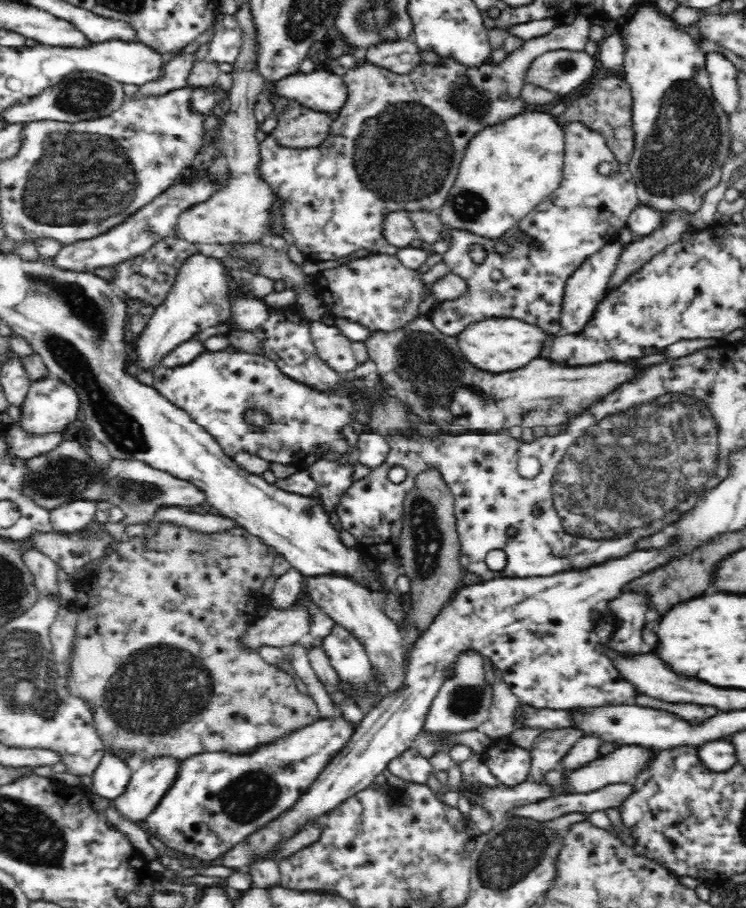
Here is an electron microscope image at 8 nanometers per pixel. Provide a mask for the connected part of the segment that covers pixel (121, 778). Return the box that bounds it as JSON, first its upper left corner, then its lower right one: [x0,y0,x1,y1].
[91,752,132,800]

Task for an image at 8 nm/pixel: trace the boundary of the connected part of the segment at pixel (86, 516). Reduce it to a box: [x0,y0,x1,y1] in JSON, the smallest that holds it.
[50,499,98,533]

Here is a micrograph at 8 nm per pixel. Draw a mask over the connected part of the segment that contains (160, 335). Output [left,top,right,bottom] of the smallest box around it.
[132,250,258,369]

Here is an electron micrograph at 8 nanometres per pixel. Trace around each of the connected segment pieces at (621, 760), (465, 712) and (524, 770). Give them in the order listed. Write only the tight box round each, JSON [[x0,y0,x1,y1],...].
[[563,744,652,793],[419,651,494,734],[483,742,532,785]]

